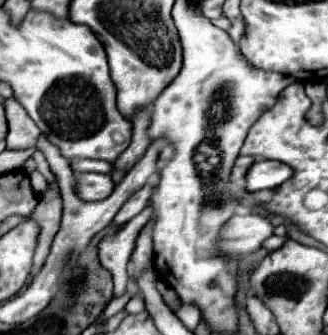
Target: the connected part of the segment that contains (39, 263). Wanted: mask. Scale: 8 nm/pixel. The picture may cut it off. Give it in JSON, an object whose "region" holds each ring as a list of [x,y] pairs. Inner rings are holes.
{"region":[[[58,182],[48,184],[48,190],[40,196],[40,202],[38,202],[38,206],[36,206],[36,210],[30,218],[40,226],[38,246],[36,246],[34,264],[32,264],[32,272],[30,272],[32,276],[36,276],[36,272],[40,272],[40,268],[44,266],[44,262],[50,254],[50,246],[52,246],[52,240],[54,240],[56,232],[60,230],[62,196],[60,196]]]}

